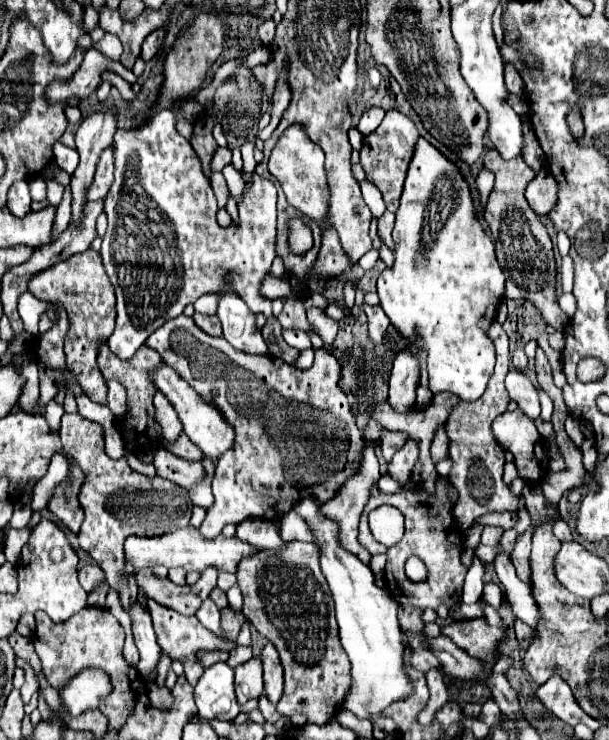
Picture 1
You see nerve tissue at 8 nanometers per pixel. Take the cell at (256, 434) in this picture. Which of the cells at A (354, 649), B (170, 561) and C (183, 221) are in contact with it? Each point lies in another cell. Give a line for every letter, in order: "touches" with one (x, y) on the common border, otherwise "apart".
A: touches (314, 497)
B: touches (207, 536)
C: touches (161, 326)

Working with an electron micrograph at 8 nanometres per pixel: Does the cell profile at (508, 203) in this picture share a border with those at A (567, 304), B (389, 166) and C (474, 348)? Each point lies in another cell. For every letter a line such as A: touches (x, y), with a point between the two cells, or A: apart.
A: touches (561, 308)
B: apart
C: touches (500, 268)

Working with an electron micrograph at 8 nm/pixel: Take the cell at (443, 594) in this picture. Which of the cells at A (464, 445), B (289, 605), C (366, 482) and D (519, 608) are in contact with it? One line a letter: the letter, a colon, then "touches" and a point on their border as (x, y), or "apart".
A: touches (452, 515)
B: apart
C: touches (359, 522)
D: apart

